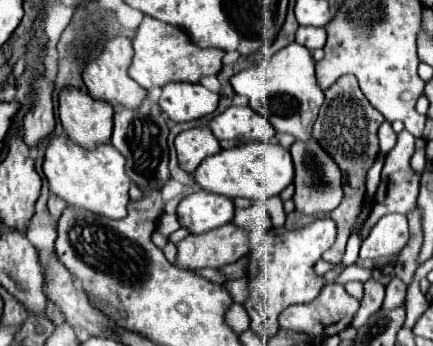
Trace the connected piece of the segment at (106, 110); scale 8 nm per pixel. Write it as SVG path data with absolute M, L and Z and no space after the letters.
M66 87L60 93L60 123L70 141L84 149L94 149L100 143L108 143L112 135L114 109L84 95L80 89Z

